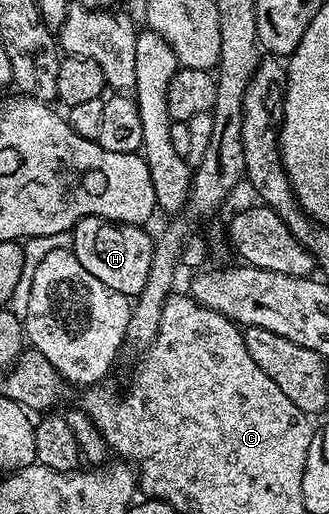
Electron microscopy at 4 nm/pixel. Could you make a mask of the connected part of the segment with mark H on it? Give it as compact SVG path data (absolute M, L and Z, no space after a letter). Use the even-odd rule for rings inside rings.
M89 216L82 218L73 228L71 250L81 260L81 268L86 268L101 284L128 296L138 296L149 280L149 268L153 260L155 243L152 235L143 231L144 227L130 222L111 222L107 218Z

